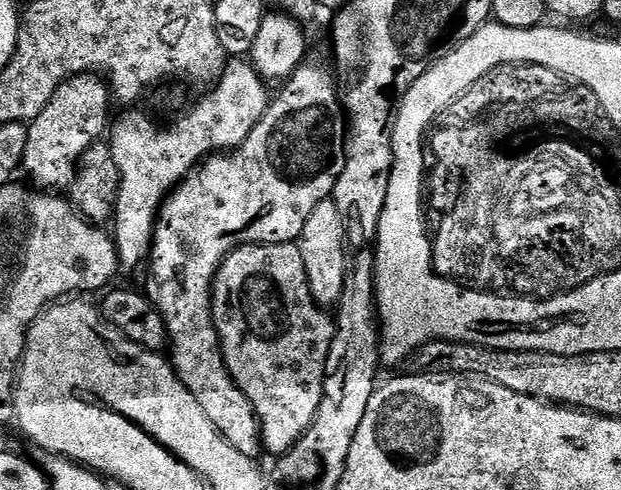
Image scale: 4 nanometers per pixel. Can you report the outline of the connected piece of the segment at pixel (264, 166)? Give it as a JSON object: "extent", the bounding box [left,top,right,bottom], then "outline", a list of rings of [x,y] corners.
{"extent":[145,63,348,459],"outline":[[[310,63],[300,65],[294,75],[287,78],[282,86],[282,89],[284,88],[283,94],[276,101],[274,98],[268,104],[265,115],[257,123],[257,127],[253,127],[253,131],[249,131],[245,143],[241,143],[238,149],[232,149],[222,155],[208,157],[176,189],[171,190],[167,198],[163,200],[163,206],[159,209],[159,219],[155,223],[155,240],[151,242],[151,256],[149,258],[149,268],[146,270],[146,273],[148,273],[145,292],[148,299],[154,303],[157,311],[161,311],[161,315],[165,319],[171,366],[174,367],[175,373],[181,379],[181,383],[185,383],[185,387],[191,392],[193,399],[197,399],[197,403],[201,403],[201,411],[205,411],[205,415],[209,415],[209,423],[213,423],[213,427],[217,427],[219,434],[230,445],[237,447],[237,451],[241,451],[241,455],[252,459],[258,458],[258,453],[261,453],[259,420],[255,414],[253,403],[249,401],[245,391],[241,391],[241,387],[235,384],[235,380],[229,375],[227,364],[223,362],[223,348],[219,345],[219,333],[215,329],[215,320],[211,318],[211,290],[215,283],[215,275],[219,272],[219,266],[223,264],[223,260],[234,249],[238,249],[240,245],[276,245],[277,243],[289,245],[298,242],[301,231],[305,231],[305,219],[309,219],[313,207],[317,207],[317,203],[328,200],[334,194],[337,179],[347,162],[348,122],[345,120],[345,110],[341,104],[341,93],[337,88],[336,74],[330,68],[328,69],[322,69],[321,66],[310,65]]]}

